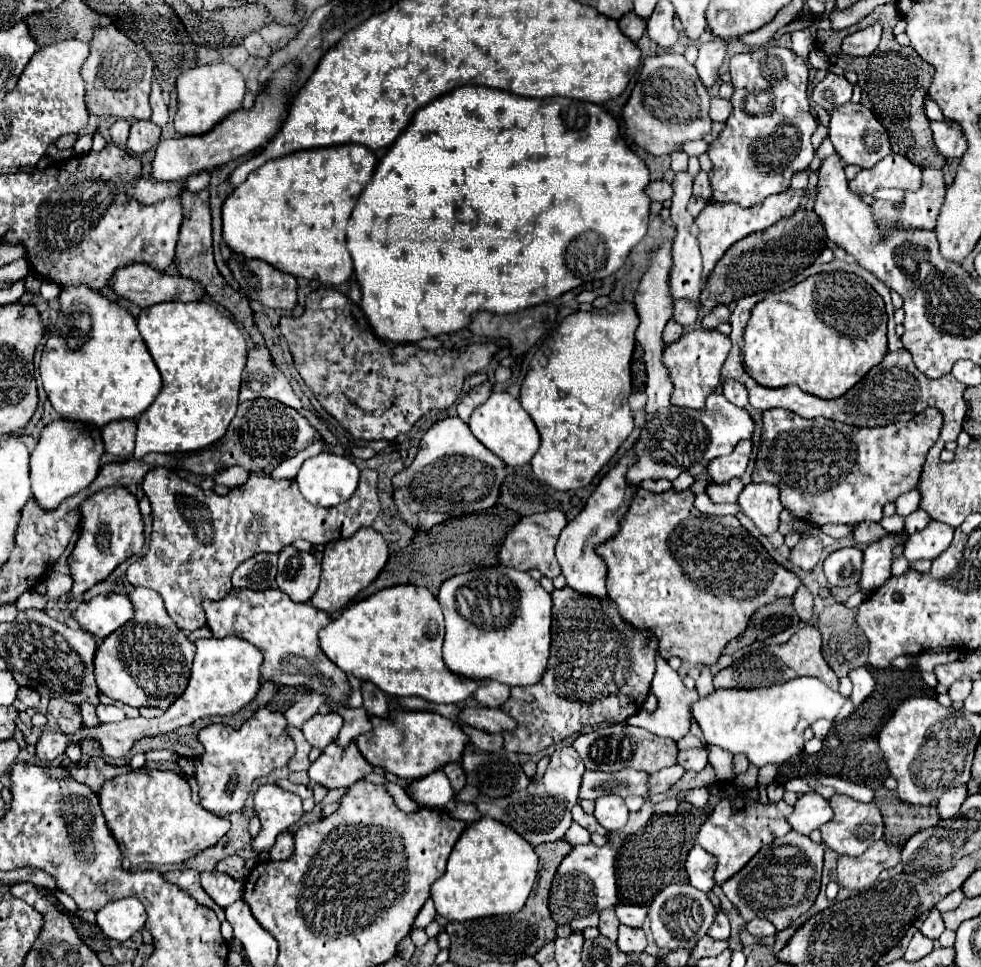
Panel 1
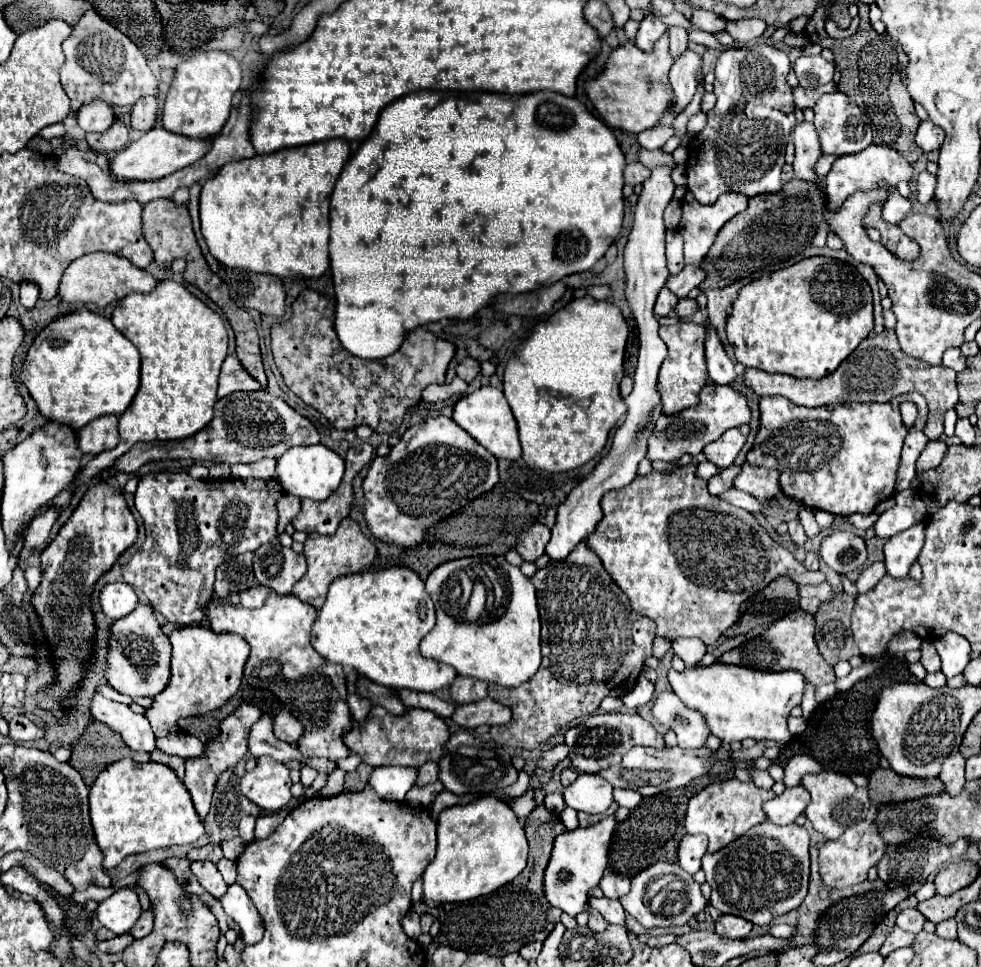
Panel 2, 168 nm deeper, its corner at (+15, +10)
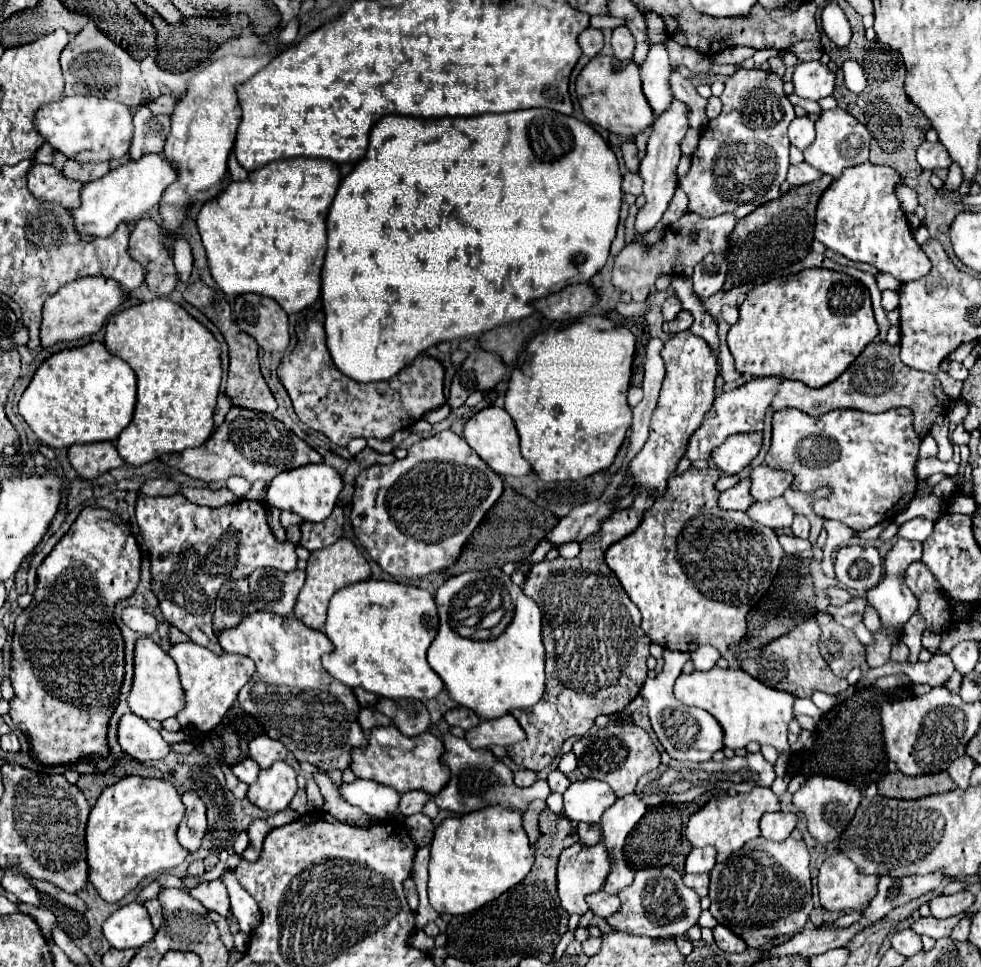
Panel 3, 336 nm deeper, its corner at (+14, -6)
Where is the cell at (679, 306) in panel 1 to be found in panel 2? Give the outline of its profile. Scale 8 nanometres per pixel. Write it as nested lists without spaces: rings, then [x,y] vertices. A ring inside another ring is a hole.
[[[686,264],[682,272],[678,274],[670,274],[666,280],[666,288],[670,288],[672,292],[676,292],[678,298],[686,298],[690,294],[690,290],[698,288],[700,282],[704,280],[704,270],[692,264]]]

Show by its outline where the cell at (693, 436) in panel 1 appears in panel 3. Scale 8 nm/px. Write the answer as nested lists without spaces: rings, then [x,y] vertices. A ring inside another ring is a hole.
[[[777,376],[753,378],[747,384],[743,384],[741,388],[719,394],[715,398],[711,410],[705,414],[703,424],[689,438],[689,444],[687,444],[687,450],[683,456],[689,460],[709,460],[713,448],[721,446],[729,436],[763,430],[763,416],[771,404],[771,398],[773,398],[773,392],[777,390],[777,384],[779,384]]]

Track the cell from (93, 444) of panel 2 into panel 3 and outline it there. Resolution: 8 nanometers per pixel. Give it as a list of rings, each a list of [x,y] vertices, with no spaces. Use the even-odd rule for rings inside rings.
[[[113,442],[101,444],[75,444],[69,448],[69,462],[85,480],[93,480],[113,468],[125,466]]]

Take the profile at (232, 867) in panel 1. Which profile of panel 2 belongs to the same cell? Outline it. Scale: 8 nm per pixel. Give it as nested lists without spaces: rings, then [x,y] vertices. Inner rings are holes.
[[[208,844],[202,848],[192,848],[188,852],[190,860],[210,860],[210,862],[218,862],[222,858],[222,848],[220,844]]]

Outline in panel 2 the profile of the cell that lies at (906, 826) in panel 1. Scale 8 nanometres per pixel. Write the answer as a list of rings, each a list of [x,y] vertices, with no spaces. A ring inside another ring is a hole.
[[[878,768],[870,776],[868,792],[872,804],[882,802],[900,802],[900,800],[914,800],[920,796],[940,794],[944,790],[942,780],[936,776],[932,780],[916,780],[910,776],[896,776],[890,768]]]

